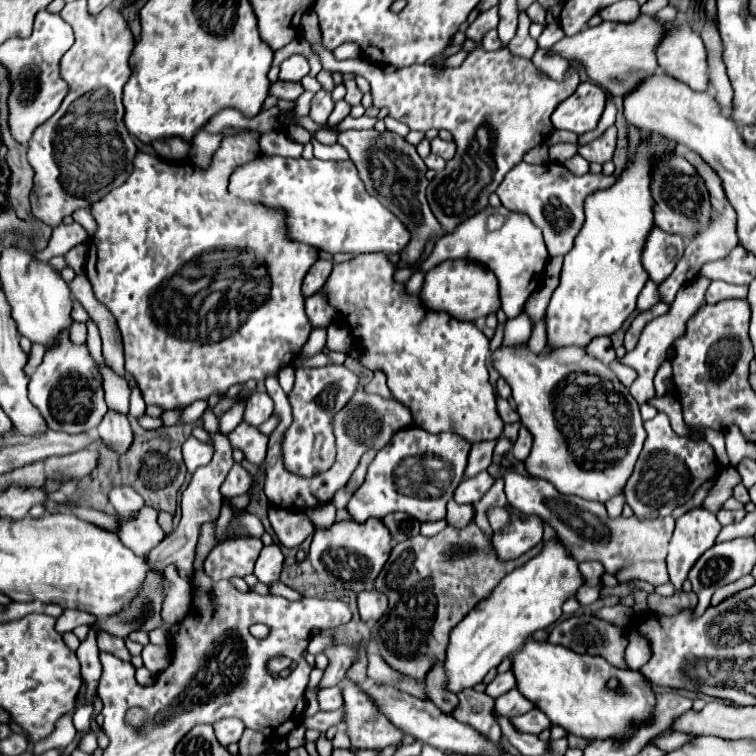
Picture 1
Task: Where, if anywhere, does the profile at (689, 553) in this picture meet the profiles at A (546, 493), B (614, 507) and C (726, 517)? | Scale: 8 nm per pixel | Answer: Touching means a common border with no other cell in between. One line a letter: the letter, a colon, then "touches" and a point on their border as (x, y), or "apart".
A: touches (670, 539)
B: apart
C: touches (718, 521)

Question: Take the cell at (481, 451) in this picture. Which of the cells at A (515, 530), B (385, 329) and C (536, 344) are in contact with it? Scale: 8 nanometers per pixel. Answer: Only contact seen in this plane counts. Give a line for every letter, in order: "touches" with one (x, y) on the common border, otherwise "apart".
A: apart
B: touches (484, 440)
C: apart

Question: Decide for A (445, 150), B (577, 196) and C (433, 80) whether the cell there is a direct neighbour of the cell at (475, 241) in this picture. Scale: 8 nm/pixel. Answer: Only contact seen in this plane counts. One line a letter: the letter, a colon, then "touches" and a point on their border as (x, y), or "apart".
A: apart
B: touches (533, 223)
C: touches (464, 219)

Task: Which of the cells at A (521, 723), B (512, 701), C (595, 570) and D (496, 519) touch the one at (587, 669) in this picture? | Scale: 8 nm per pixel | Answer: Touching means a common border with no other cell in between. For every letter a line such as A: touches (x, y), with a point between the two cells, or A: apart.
A: touches (544, 713)
B: touches (525, 696)
C: apart
D: apart

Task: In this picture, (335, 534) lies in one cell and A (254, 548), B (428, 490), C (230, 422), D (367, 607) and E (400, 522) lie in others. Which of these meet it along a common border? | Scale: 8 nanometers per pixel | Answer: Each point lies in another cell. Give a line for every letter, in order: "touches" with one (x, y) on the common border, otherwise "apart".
A: apart
B: touches (366, 519)
C: apart
D: touches (365, 590)
E: touches (388, 530)

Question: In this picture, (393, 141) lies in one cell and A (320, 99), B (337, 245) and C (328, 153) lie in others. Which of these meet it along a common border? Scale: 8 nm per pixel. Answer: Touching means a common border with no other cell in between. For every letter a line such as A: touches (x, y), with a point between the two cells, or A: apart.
A: apart
B: touches (382, 203)
C: touches (345, 148)

